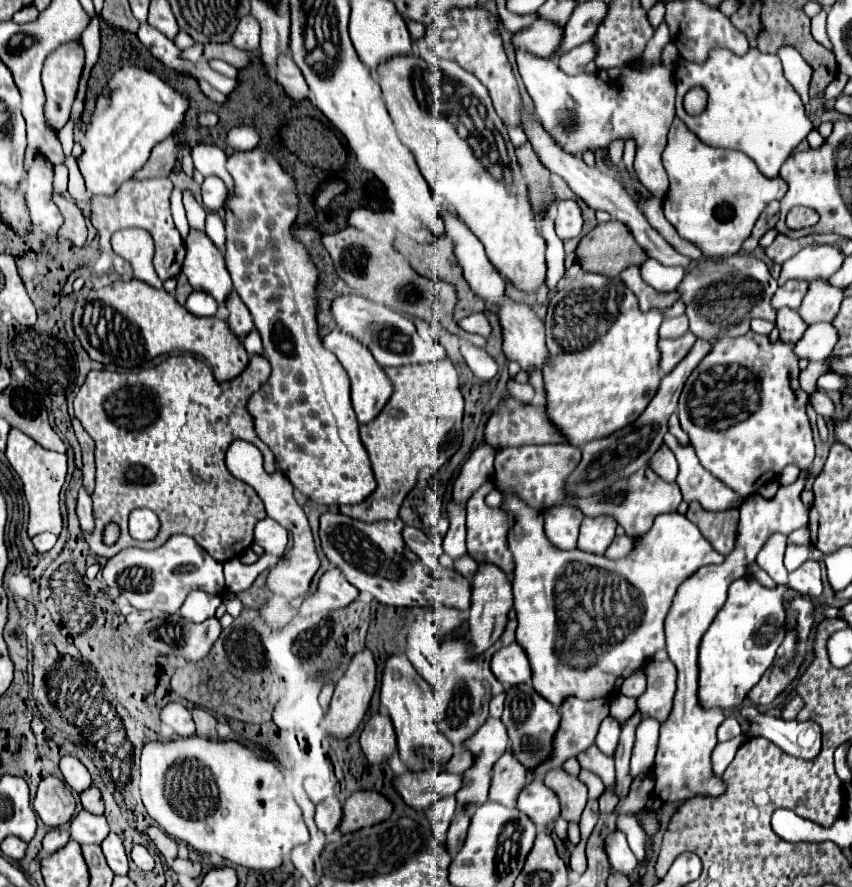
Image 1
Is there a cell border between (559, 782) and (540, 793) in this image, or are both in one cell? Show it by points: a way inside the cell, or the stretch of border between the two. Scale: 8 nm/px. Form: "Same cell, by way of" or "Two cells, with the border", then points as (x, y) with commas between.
Two cells, with the border (542, 775), (544, 784), (550, 790), (553, 790), (559, 798), (561, 817)

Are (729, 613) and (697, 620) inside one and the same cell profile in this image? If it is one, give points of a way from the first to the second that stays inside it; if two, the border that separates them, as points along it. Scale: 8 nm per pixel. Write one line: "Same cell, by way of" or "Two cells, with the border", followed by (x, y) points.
Two cells, with the border (699, 700), (698, 658), (702, 638), (708, 631), (710, 624), (714, 621), (716, 614), (720, 611), (720, 608), (724, 606), (730, 584), (744, 577)

